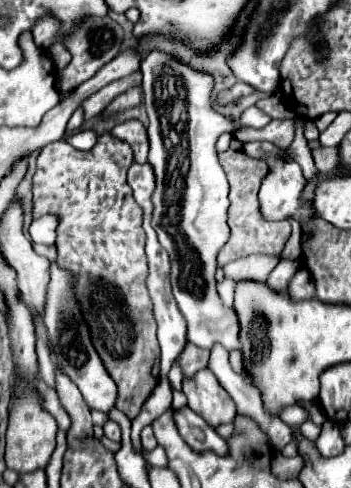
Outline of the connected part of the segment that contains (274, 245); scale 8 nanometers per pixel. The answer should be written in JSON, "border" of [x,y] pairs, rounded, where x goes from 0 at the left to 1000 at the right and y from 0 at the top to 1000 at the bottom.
{"border":[[[641,307],[624,316],[624,332],[647,357],[647,369],[658,377],[652,393],[652,467],[658,467],[658,488],[624,516],[624,545],[641,545],[675,529],[715,525],[715,520],[772,520],[795,525],[812,508],[812,496],[829,484],[829,459],[818,451],[801,455],[761,455],[738,439],[738,410],[732,410],[732,389],[744,381],[749,361],[761,357],[761,336],[732,324],[698,320],[687,307]]]}

